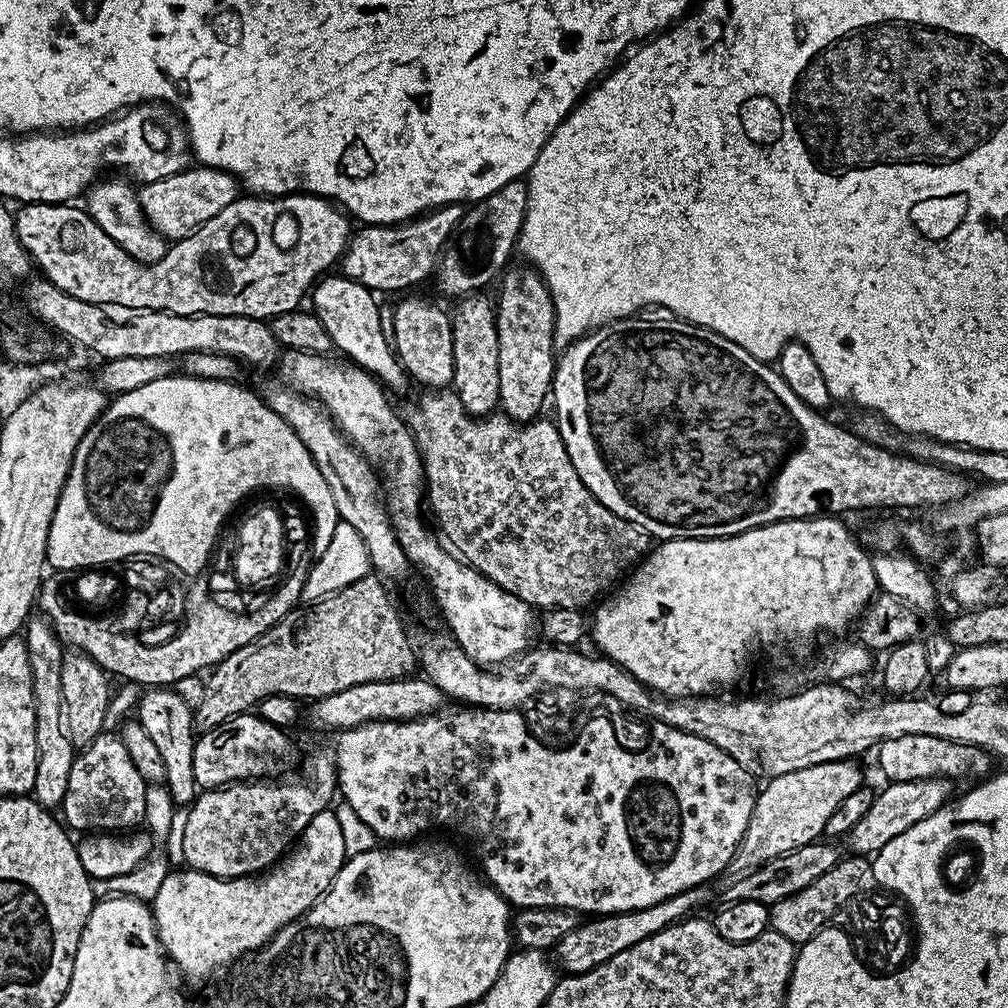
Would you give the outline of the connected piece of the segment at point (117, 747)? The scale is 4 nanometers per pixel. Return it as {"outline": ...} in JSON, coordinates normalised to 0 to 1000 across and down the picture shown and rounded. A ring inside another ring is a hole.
{"outline":[[[111,726],[99,727],[93,736],[76,747],[76,752],[70,760],[69,773],[66,777],[65,792],[63,793],[60,804],[64,818],[70,823],[77,823],[79,827],[88,825],[117,825],[131,823],[143,817],[146,778],[140,768],[133,761],[129,748],[118,729]]]}

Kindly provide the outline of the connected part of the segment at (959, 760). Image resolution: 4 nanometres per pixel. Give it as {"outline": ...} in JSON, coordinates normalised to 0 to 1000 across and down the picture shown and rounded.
{"outline":[[[903,728],[899,732],[887,732],[879,734],[872,739],[873,746],[873,762],[881,769],[880,773],[885,776],[899,776],[900,774],[927,774],[930,772],[939,772],[941,775],[947,776],[951,770],[972,770],[968,772],[976,772],[981,769],[980,754],[981,747],[975,742],[967,742],[962,738],[951,738],[950,736],[942,736],[938,732],[919,732],[919,728]]]}

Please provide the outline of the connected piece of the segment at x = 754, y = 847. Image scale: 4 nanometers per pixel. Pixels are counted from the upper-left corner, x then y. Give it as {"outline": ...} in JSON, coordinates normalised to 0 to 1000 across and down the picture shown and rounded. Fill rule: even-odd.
{"outline":[[[848,753],[824,754],[761,775],[750,787],[744,819],[740,819],[740,827],[736,827],[736,835],[721,859],[721,868],[726,871],[739,869],[784,843],[811,836],[817,829],[823,808],[827,808],[827,804],[835,800],[835,795],[858,777],[849,758],[852,757]]]}

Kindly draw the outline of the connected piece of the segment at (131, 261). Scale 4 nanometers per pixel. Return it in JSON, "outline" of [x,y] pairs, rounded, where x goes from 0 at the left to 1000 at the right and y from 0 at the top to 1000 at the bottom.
{"outline":[[[242,192],[188,234],[174,239],[160,258],[142,262],[125,252],[82,205],[71,205],[75,204],[39,201],[15,207],[17,236],[31,255],[31,261],[44,269],[41,270],[43,277],[73,296],[81,296],[81,300],[131,304],[182,313],[224,312],[266,319],[276,312],[293,310],[299,305],[298,297],[301,294],[303,297],[319,272],[328,267],[325,265],[340,255],[347,237],[346,215],[319,194],[287,192],[263,196],[257,192]]]}

